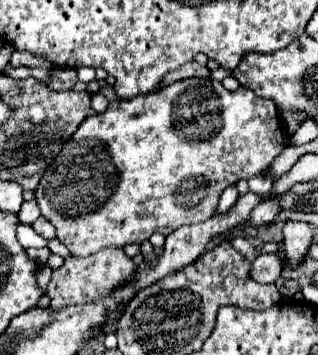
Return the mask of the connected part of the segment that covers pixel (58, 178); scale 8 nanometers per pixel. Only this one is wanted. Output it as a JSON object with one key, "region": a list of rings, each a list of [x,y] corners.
{"region":[[[211,77],[209,79],[183,79],[169,87],[159,89],[155,93],[149,93],[149,95],[113,101],[113,103],[109,103],[107,111],[87,117],[79,125],[79,129],[71,135],[71,139],[63,145],[63,149],[55,157],[55,161],[43,173],[41,183],[35,189],[35,199],[41,207],[41,215],[51,221],[51,225],[57,231],[57,239],[69,249],[69,253],[75,257],[87,257],[87,255],[97,253],[103,247],[125,247],[129,243],[143,243],[153,233],[161,233],[167,237],[171,231],[179,229],[181,225],[195,225],[195,223],[207,221],[209,217],[215,215],[223,189],[229,185],[235,185],[237,179],[247,179],[251,175],[263,173],[271,165],[271,161],[285,149],[285,143],[287,143],[287,135],[285,135],[279,111],[271,99],[257,97],[249,87],[239,87],[237,91],[227,91],[221,85],[221,81],[215,81]]]}

